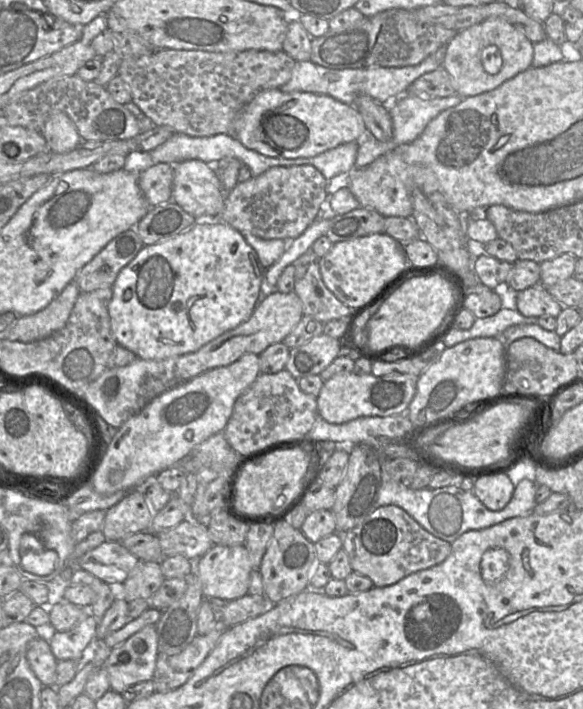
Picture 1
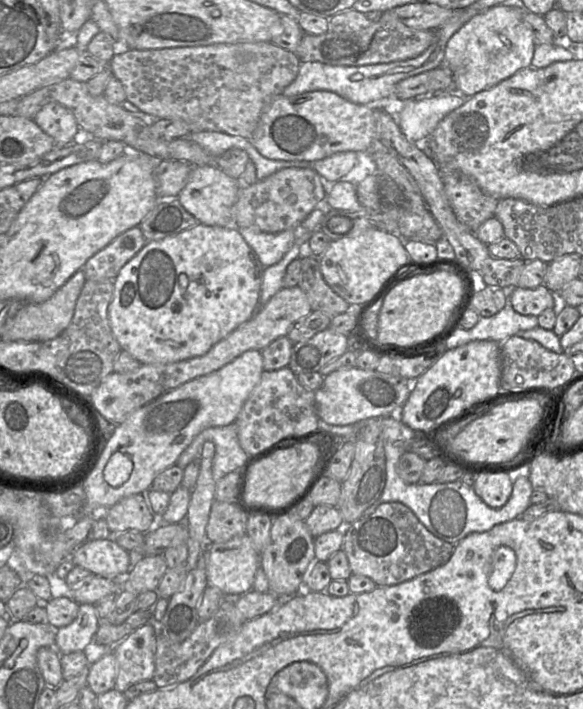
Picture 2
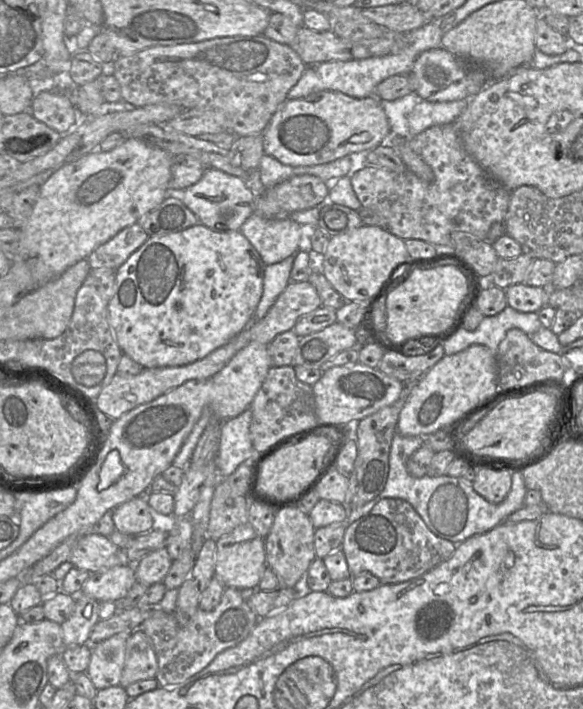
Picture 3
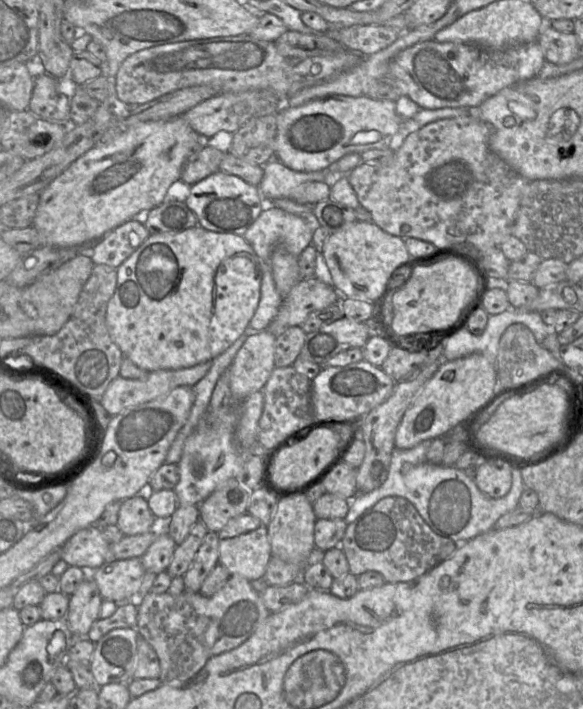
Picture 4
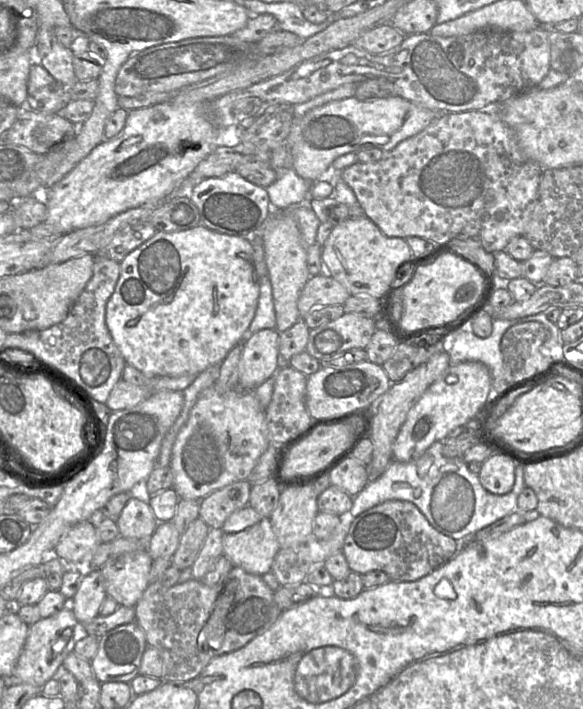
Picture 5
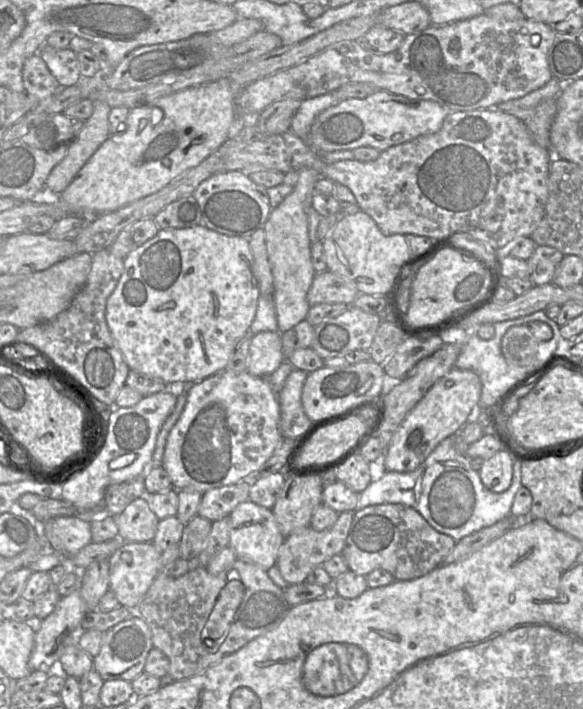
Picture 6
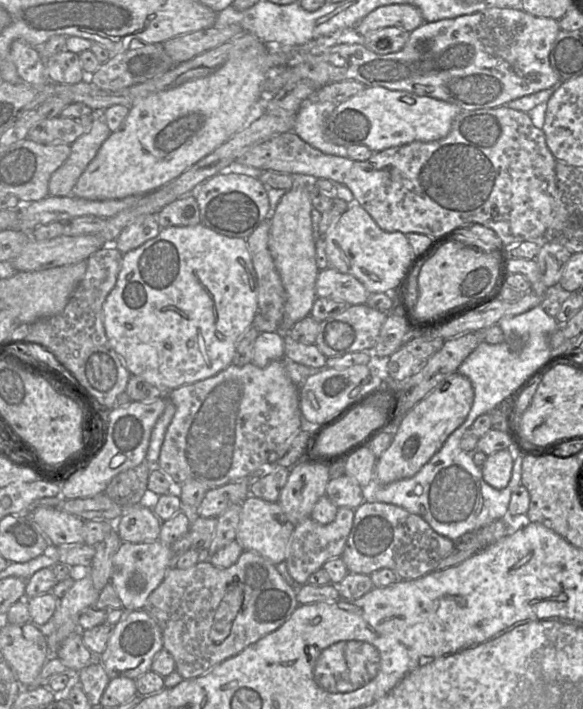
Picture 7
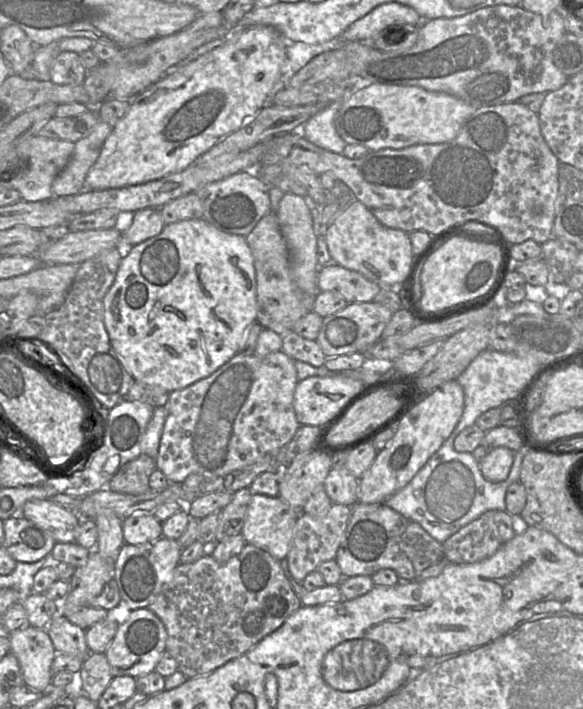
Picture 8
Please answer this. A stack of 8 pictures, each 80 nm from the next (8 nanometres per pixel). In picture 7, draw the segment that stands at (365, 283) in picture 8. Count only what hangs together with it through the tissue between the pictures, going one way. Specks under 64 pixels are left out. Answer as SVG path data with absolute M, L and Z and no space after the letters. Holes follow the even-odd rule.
M330 266L320 270L317 276L316 297L358 305L366 303L370 294L356 277Z

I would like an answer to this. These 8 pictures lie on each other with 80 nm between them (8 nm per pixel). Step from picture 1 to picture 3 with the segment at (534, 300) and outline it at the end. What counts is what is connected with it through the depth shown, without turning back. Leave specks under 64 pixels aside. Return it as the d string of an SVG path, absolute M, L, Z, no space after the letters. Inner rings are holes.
M517 283L502 289L510 307L520 312L538 312L548 305L548 288Z

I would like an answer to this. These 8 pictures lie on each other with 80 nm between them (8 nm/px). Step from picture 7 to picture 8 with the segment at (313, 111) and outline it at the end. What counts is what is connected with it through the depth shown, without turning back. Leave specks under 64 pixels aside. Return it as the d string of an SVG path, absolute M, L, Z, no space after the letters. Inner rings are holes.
M330 103L311 117L300 129L301 134L309 142L336 154L343 154L347 145L335 127L335 119L341 103Z

